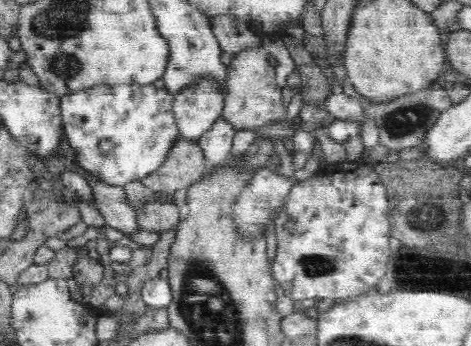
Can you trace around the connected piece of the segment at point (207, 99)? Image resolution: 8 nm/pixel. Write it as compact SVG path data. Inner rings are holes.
M202 82L195 89L186 89L175 96L173 111L180 138L196 143L221 117L224 99L220 97L220 93L212 89L212 86L211 82Z

